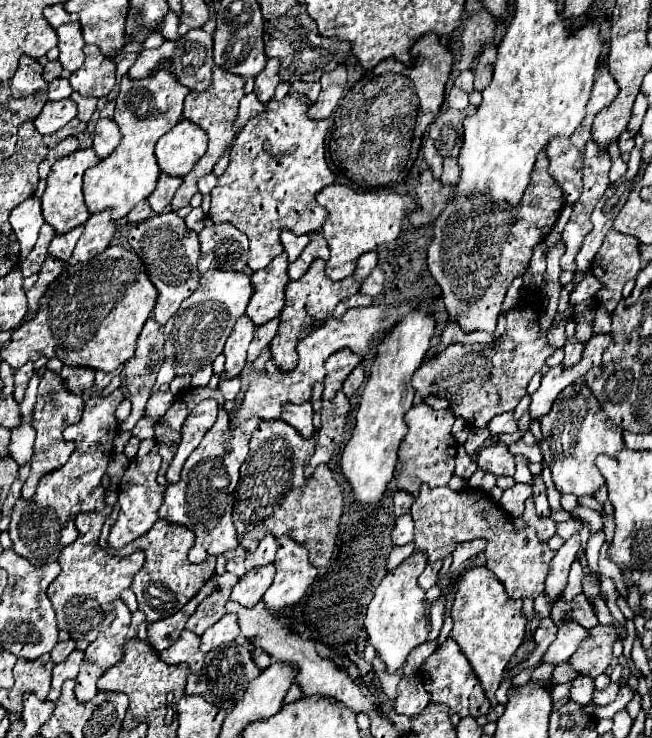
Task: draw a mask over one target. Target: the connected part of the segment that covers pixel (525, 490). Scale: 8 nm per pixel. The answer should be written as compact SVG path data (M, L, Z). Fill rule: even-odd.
M515 484L513 488L509 488L509 490L503 492L503 496L501 496L499 502L501 502L501 506L503 506L509 514L521 516L521 514L523 514L523 504L525 504L525 500L527 500L531 494L533 494L531 486L527 486L527 484Z

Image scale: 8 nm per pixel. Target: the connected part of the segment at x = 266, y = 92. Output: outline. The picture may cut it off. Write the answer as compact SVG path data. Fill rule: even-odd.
M269 58L263 72L259 72L255 78L255 90L253 92L257 94L257 98L263 104L267 104L273 98L277 84L279 84L279 60Z

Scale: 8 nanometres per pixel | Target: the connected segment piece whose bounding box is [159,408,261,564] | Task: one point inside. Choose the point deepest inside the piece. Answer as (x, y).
(203, 502)

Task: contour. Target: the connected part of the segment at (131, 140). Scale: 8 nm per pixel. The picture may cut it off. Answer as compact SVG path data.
M157 66L153 74L137 80L129 74L121 78L113 116L121 130L121 144L115 148L115 152L103 158L97 166L89 168L83 176L83 194L89 212L111 208L111 216L117 220L129 214L137 202L145 200L155 190L161 172L153 150L157 140L181 120L183 100L187 94L189 90L181 86L177 78L173 78L169 66Z

